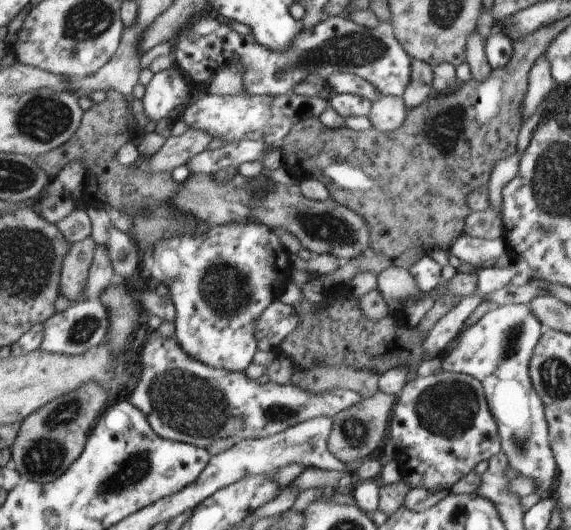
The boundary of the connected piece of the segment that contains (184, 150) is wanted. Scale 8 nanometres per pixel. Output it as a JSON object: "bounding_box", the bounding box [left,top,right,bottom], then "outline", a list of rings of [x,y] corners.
{"bounding_box":[145,129,213,172],"outline":[[[188,129],[182,135],[170,136],[164,146],[150,157],[145,164],[149,172],[172,172],[177,166],[187,164],[188,160],[208,149],[213,137],[206,130]]]}

